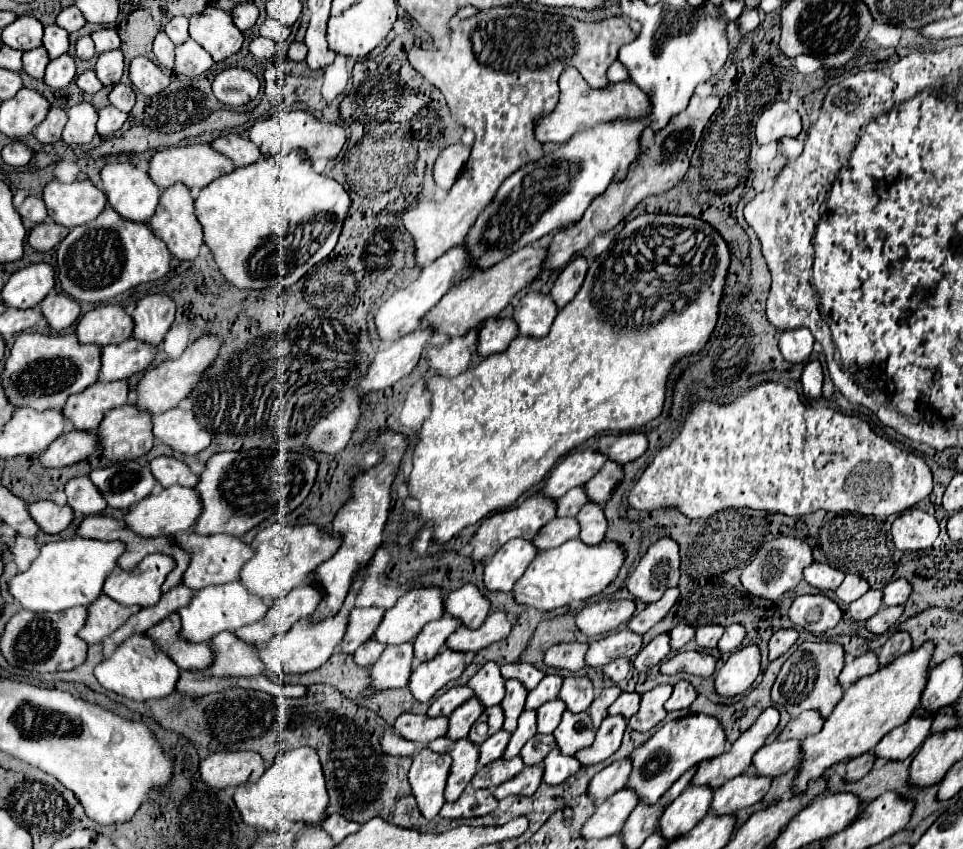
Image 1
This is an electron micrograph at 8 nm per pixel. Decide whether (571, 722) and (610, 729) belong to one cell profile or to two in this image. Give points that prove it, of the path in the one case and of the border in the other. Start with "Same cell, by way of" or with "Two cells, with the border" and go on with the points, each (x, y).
Two cells, with the border (574, 756), (579, 750), (582, 750), (583, 748), (592, 745), (597, 733), (597, 728)

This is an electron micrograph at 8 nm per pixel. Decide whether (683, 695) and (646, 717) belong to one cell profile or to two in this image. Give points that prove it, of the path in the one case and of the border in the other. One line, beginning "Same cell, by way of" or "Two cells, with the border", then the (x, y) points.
Two cells, with the border (668, 712), (665, 710), (664, 705), (666, 704), (666, 701), (672, 696), (673, 687)

